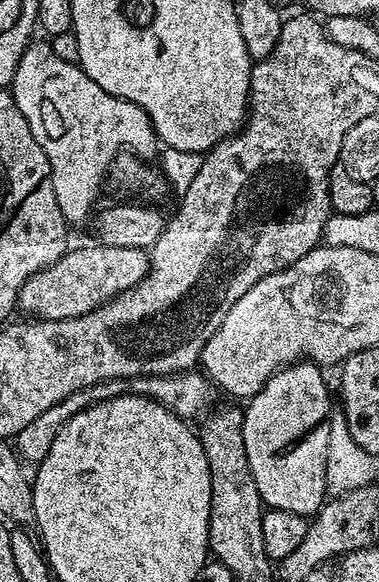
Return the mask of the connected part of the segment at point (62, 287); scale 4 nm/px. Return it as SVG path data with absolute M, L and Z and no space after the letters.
M77 247L66 250L65 256L50 267L43 267L22 285L17 294L18 308L29 317L43 319L74 319L93 307L100 307L119 293L129 291L144 279L147 255L139 249L118 247Z

